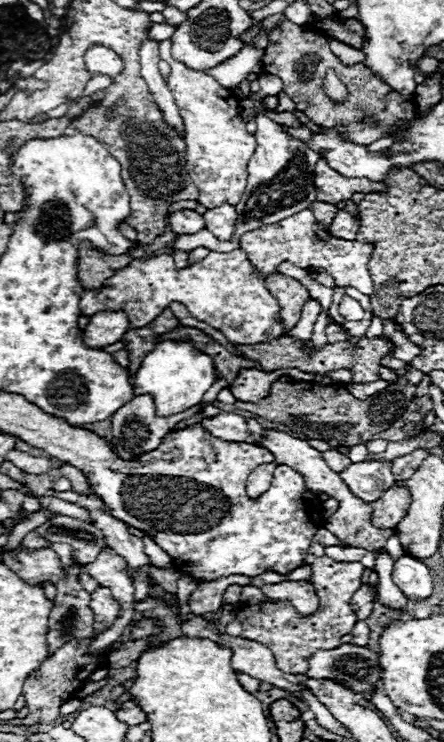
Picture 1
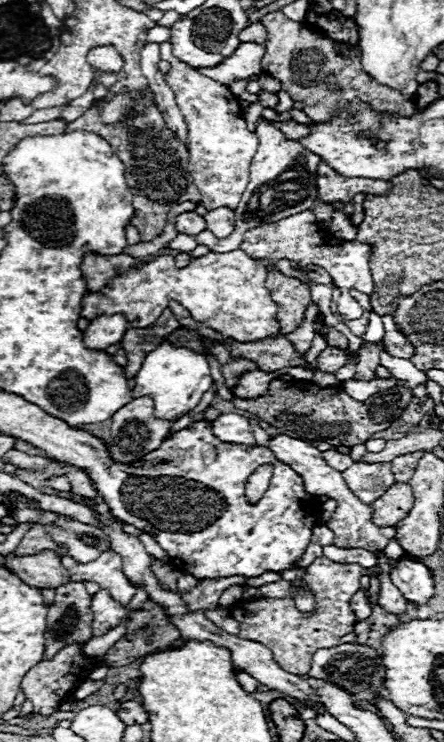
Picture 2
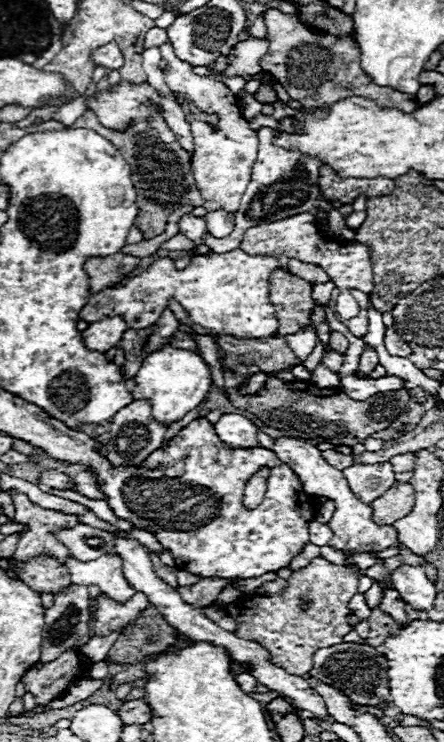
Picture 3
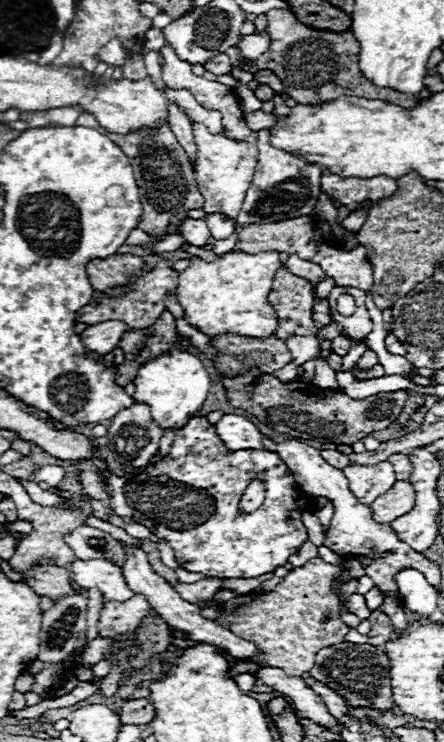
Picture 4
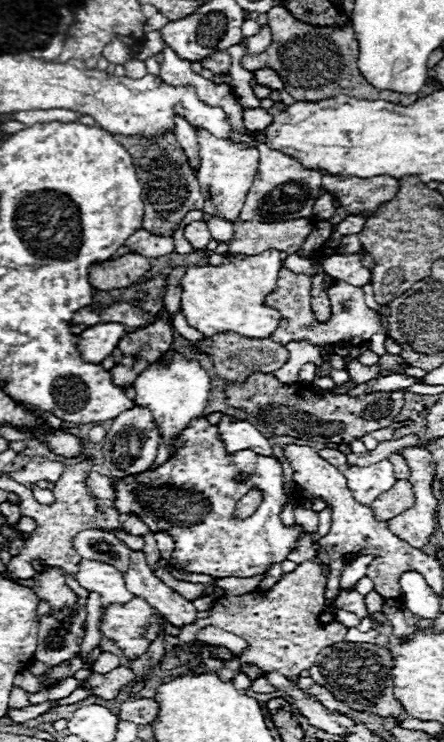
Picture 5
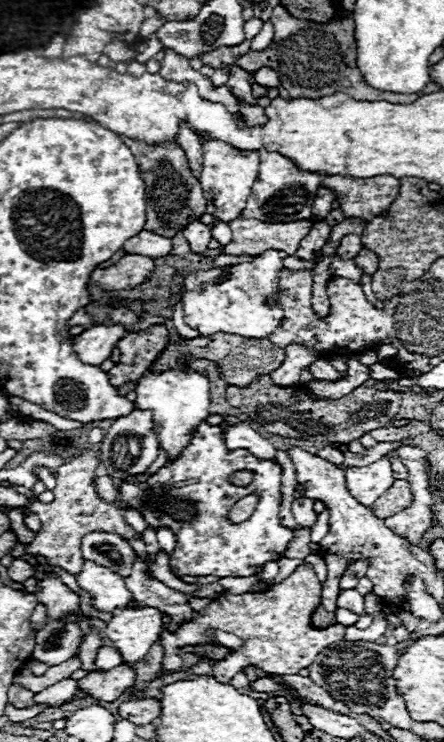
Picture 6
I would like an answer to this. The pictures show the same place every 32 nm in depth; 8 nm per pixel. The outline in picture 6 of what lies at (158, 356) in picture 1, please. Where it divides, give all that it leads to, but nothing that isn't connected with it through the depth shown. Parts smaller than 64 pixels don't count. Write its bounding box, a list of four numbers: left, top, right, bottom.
[136,368,210,462]

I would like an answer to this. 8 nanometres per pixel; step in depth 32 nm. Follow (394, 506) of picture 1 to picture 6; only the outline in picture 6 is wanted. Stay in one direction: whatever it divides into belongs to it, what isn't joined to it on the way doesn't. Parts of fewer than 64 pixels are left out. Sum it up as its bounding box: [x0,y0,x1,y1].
[374,480,410,518]

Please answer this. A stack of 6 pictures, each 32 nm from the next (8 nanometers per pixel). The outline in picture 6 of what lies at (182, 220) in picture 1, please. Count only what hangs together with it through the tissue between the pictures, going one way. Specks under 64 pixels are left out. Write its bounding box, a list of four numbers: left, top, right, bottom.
[184,222,212,254]

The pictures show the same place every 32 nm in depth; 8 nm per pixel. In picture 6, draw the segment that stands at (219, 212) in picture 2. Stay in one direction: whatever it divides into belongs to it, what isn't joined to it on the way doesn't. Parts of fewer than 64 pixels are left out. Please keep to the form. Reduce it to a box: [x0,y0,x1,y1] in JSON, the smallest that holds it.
[212,220,232,246]

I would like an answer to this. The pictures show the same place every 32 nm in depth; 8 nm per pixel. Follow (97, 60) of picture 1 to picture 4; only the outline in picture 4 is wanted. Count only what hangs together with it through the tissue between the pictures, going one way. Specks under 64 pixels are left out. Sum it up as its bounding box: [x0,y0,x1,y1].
[98,40,126,66]

